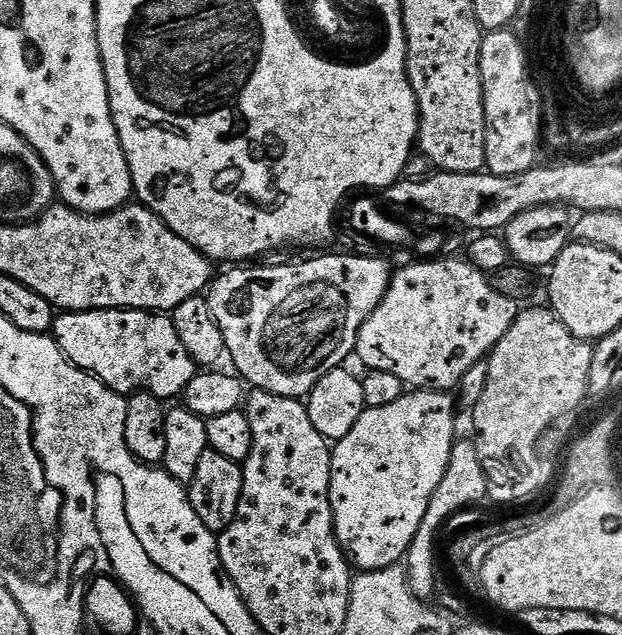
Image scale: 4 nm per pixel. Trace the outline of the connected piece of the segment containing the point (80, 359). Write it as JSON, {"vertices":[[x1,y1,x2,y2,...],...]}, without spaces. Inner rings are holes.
{"vertices":[[99,308,93,312,65,312,57,315,51,335,64,351,64,356,75,368,96,377,119,396,131,397,135,393,148,392,157,399,168,402,171,396,179,397,194,378,198,365,186,354,186,346,178,338,178,330,167,315,151,310,125,310,122,308]]}

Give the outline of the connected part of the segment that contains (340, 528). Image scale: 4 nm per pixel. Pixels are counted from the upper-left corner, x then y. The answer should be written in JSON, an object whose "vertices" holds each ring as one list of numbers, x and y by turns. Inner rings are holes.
{"vertices":[[405,391,404,396,398,398,398,402,390,402,390,406,365,408,363,414,358,418,358,422,354,424,354,430,350,430,350,434,346,434,346,438,335,441,332,448,332,513,336,523,336,536,339,537,345,553,350,557,351,563,360,572,374,572,383,568,391,568,399,565,407,557,414,538,422,526,422,518,426,518,430,498,434,498,434,490,438,490,438,482,442,482,442,478,446,474,452,447,456,445,458,439,458,433,456,433,457,401,455,399,452,401,450,397,451,395,448,392]]}

